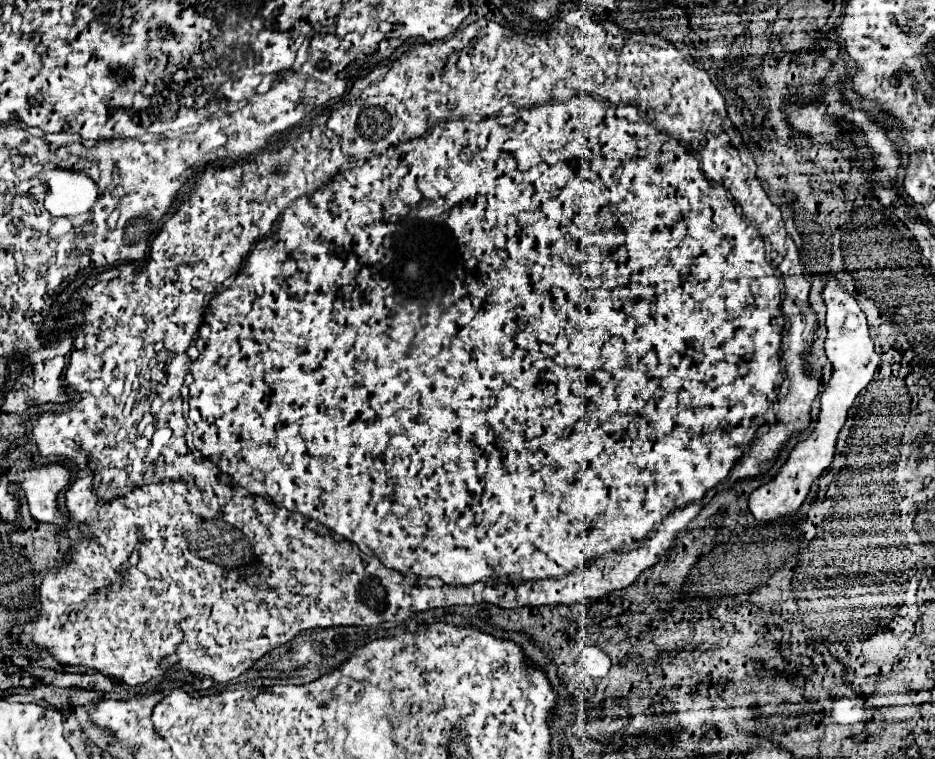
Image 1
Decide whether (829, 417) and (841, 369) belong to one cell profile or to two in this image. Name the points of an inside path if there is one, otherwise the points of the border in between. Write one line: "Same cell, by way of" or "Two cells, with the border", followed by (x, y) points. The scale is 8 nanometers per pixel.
Same cell, by way of (842, 393)

